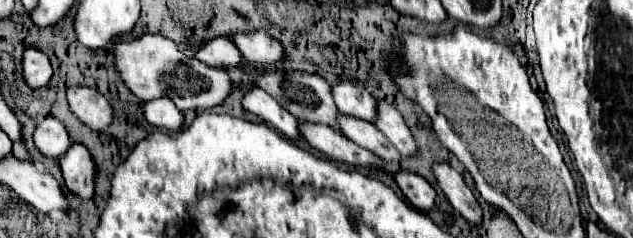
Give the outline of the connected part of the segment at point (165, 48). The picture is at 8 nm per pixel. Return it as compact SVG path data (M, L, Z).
M142 35L130 41L118 41L112 47L114 67L120 73L124 85L142 101L152 101L158 97L168 97L180 111L188 109L212 109L220 105L230 89L230 77L224 69L204 65L194 57L186 57L178 51L174 41L162 35Z

